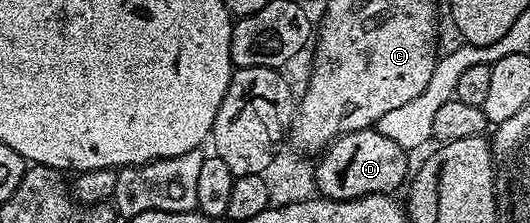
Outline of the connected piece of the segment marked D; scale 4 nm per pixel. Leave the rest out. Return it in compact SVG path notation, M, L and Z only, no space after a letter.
M374 128L343 134L322 151L321 157L314 163L316 191L322 197L331 198L334 202L364 198L370 194L391 194L403 181L403 185L408 181L407 158L409 158L408 151L403 150L401 144L397 144L397 140L389 140L389 136L381 136L381 132Z

